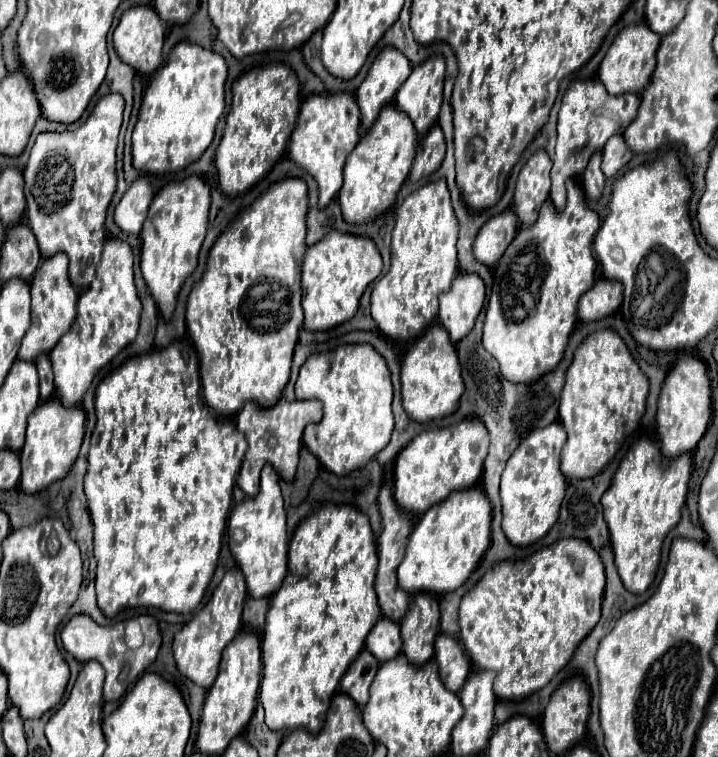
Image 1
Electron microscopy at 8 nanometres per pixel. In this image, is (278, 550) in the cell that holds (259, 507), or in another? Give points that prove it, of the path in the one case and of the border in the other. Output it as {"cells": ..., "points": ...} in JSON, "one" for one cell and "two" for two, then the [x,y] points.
{"cells":"one","points":[[266,511],[264,521],[281,543]]}

